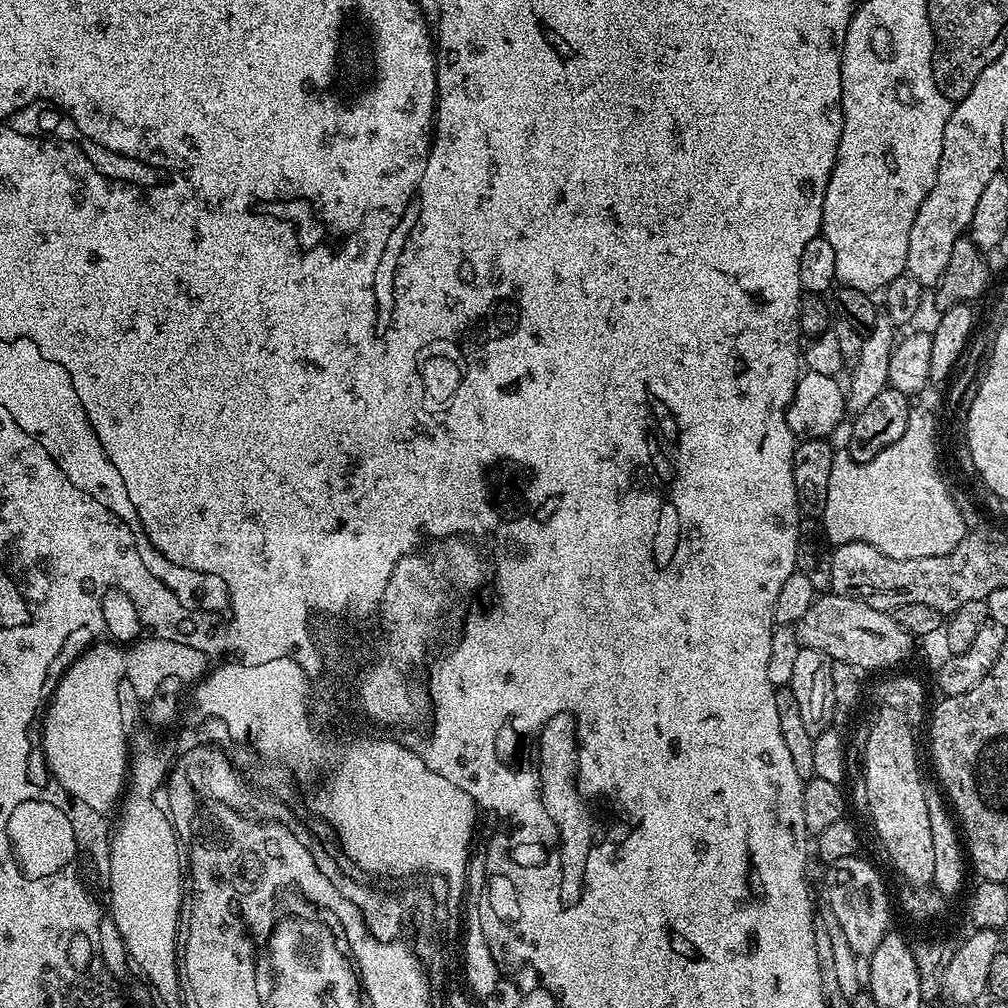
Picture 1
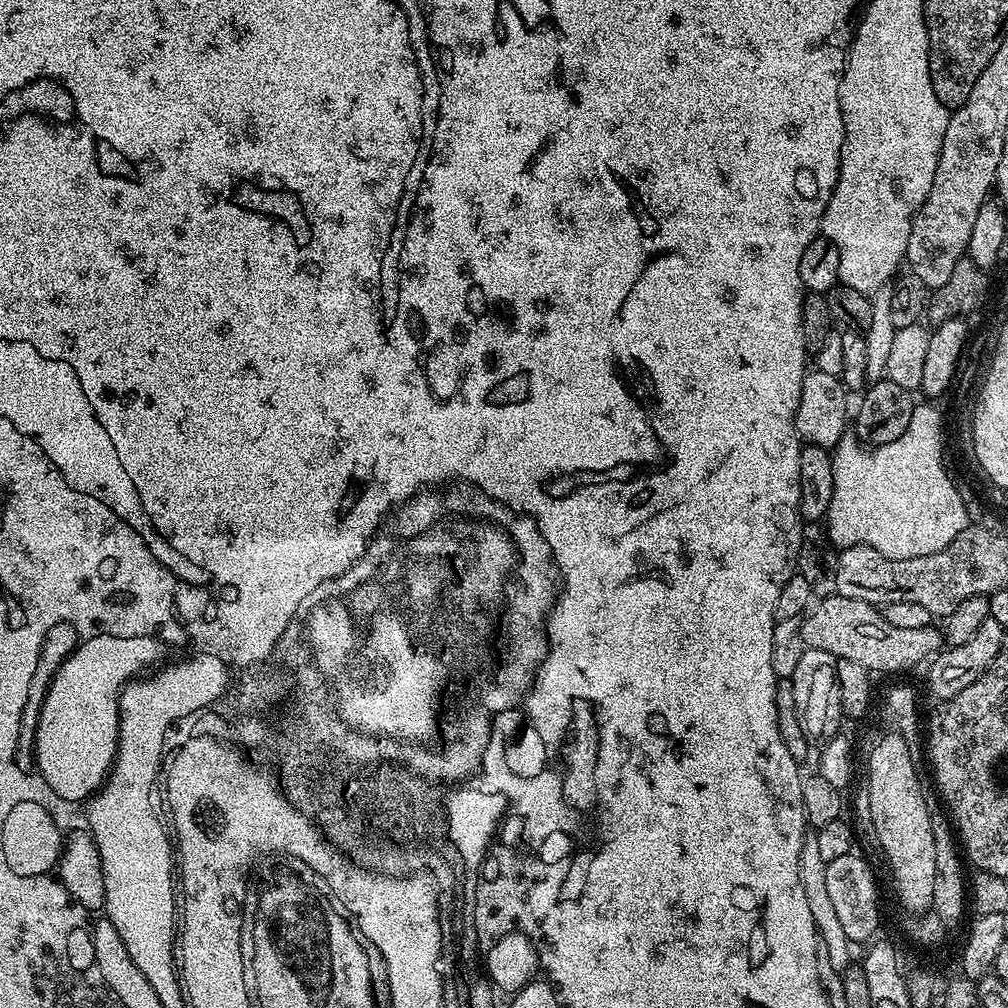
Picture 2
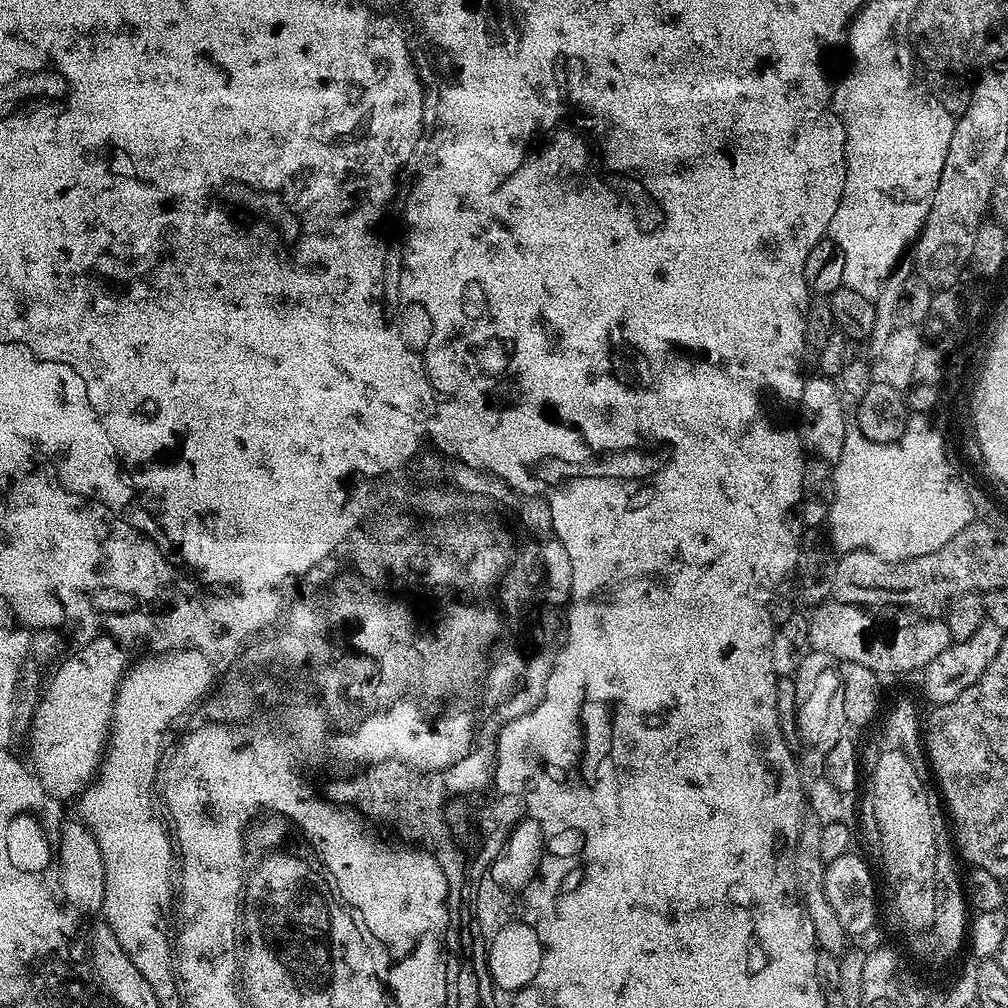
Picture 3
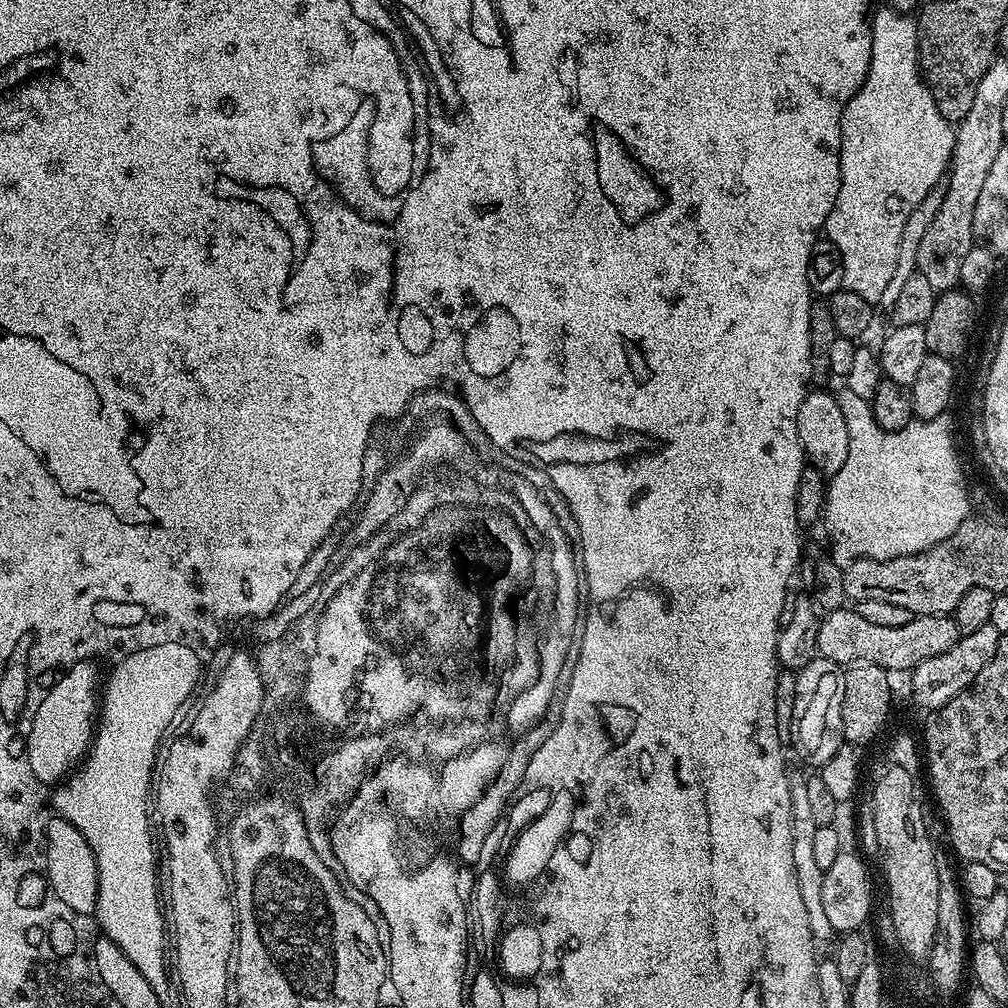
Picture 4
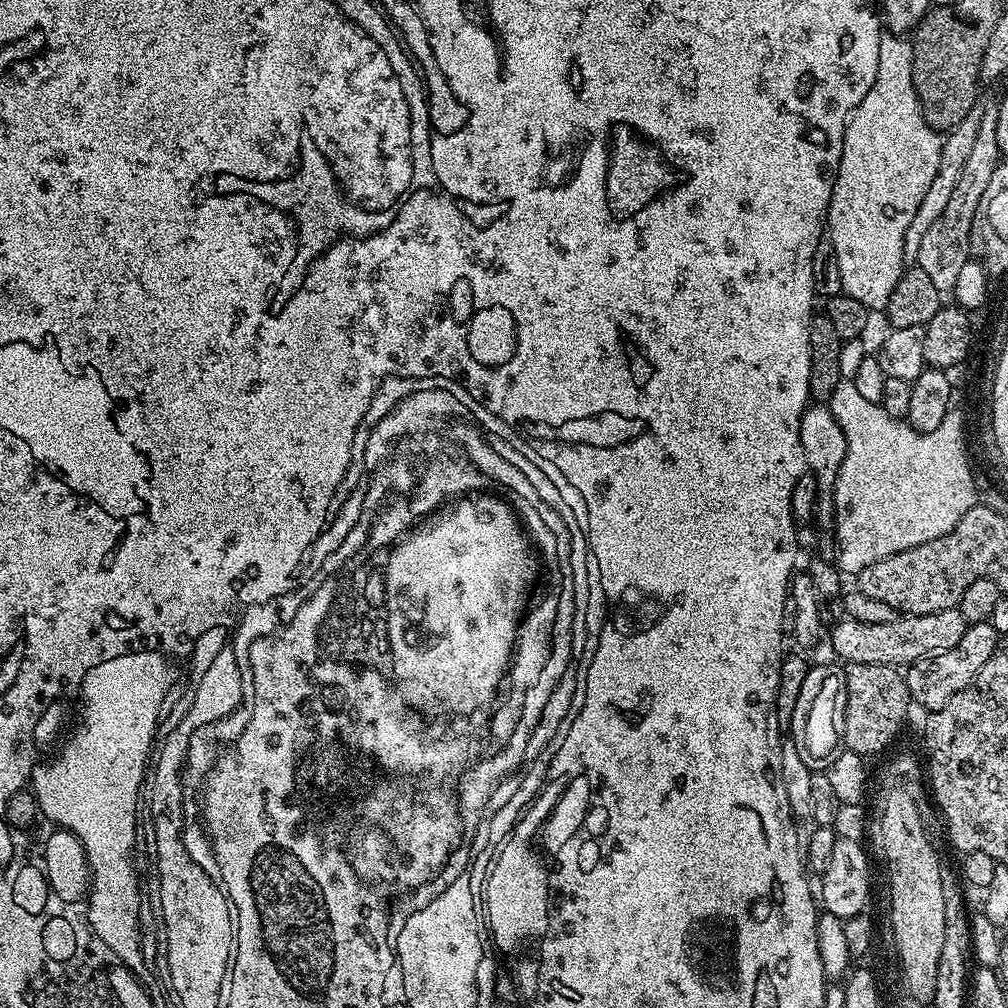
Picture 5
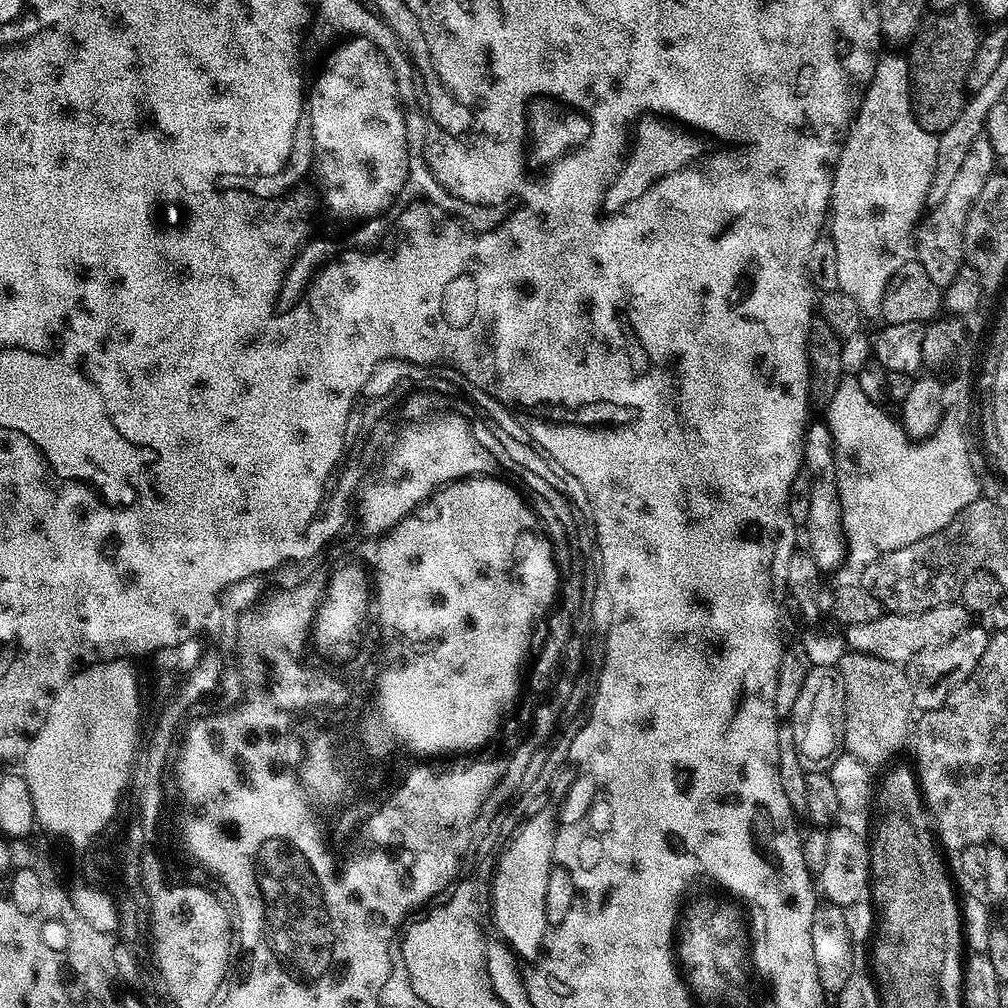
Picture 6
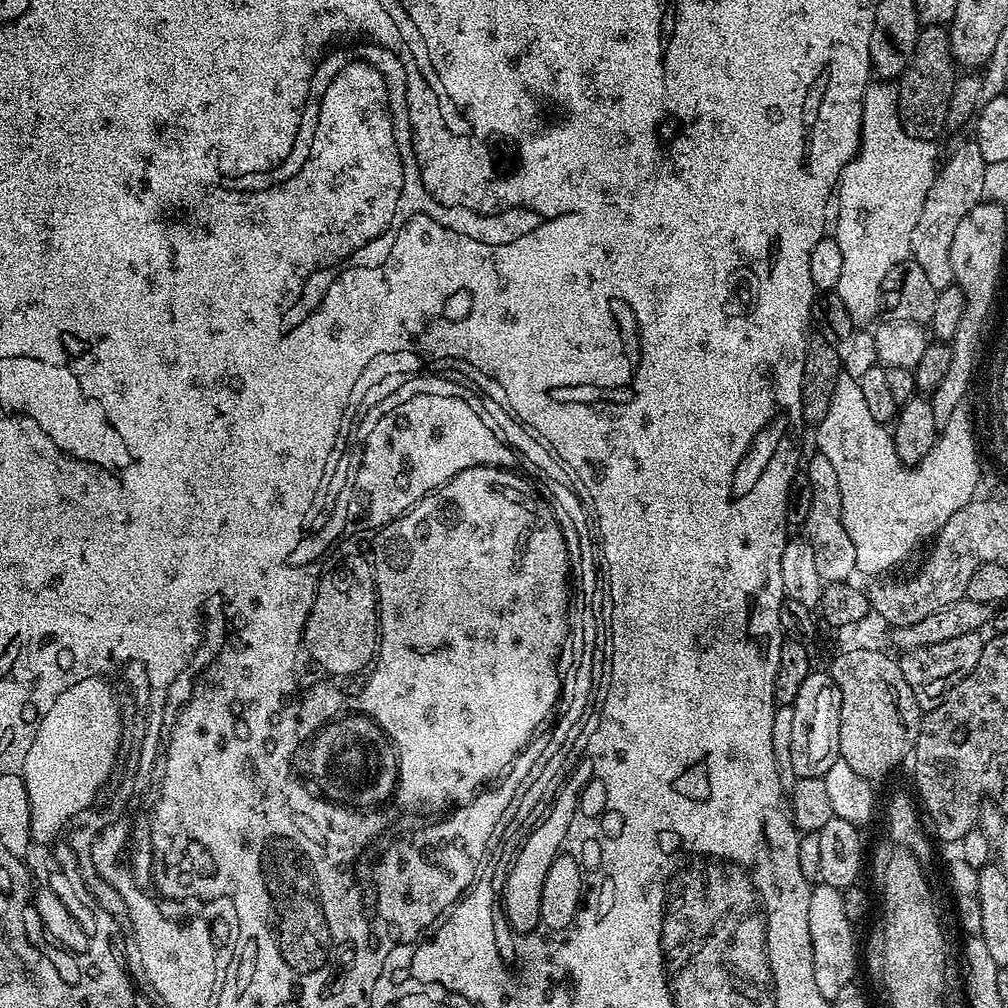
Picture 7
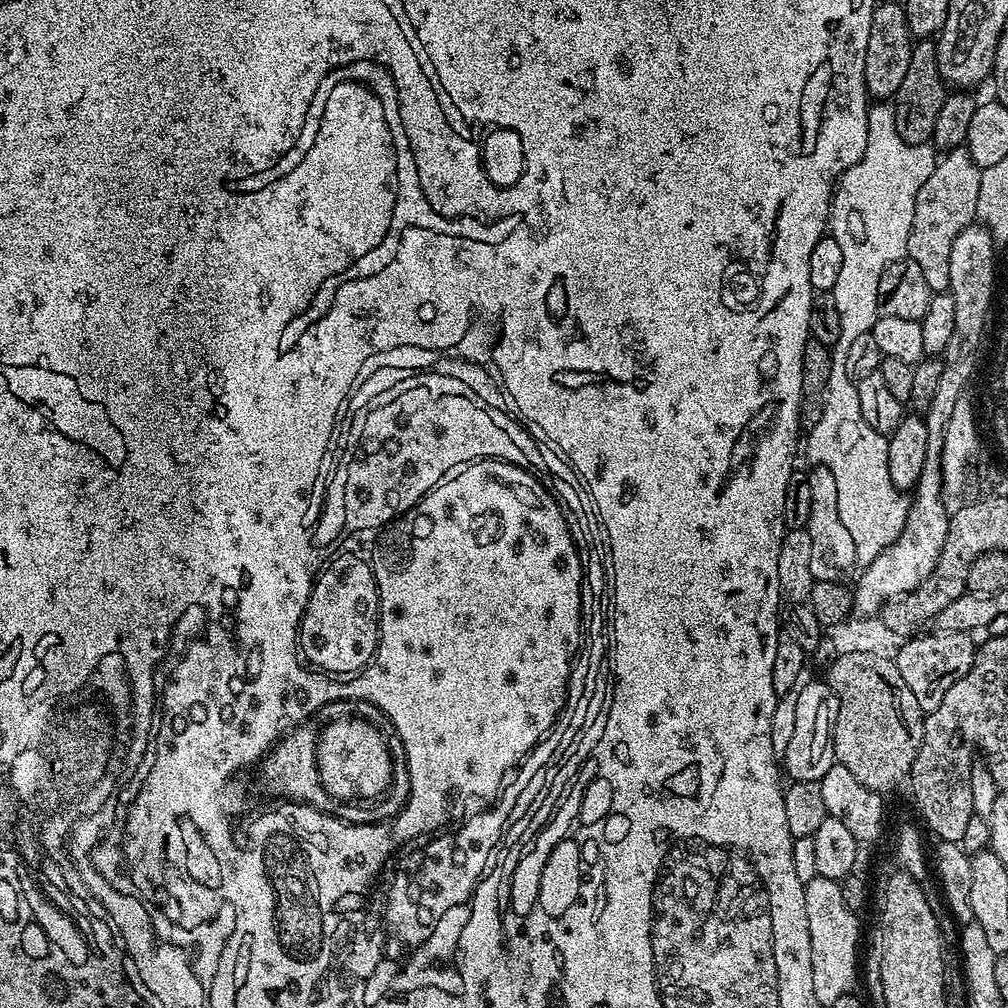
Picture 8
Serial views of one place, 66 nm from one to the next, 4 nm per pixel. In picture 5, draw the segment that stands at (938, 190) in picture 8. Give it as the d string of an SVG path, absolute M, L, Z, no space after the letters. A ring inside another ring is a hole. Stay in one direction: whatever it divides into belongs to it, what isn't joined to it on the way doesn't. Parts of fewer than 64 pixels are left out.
M989 110L983 113L981 125L978 126L978 136L971 147L971 153L967 156L966 164L962 166L962 172L957 178L957 185L954 186L954 192L947 203L945 210L932 226L930 230L923 235L921 246L918 248L915 263L930 277L930 282L938 286L941 294L951 293L954 282L958 282L958 273L961 272L962 266L970 259L970 249L968 239L970 238L970 226L974 222L974 210L978 210L978 198L982 198L982 193L986 190L986 185L990 183L990 177L994 175L996 165L1001 163L1002 153L998 146L998 136L996 134L996 113Z

